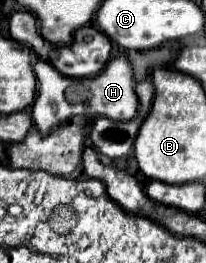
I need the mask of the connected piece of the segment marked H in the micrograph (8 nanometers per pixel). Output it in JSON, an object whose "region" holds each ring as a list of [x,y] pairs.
{"region":[[[126,55],[110,59],[110,63],[96,75],[86,79],[70,79],[58,73],[48,61],[34,65],[38,79],[38,95],[32,105],[32,121],[42,135],[48,135],[52,127],[68,121],[72,115],[108,117],[114,121],[130,121],[138,109],[138,97],[134,93],[134,71]]]}

